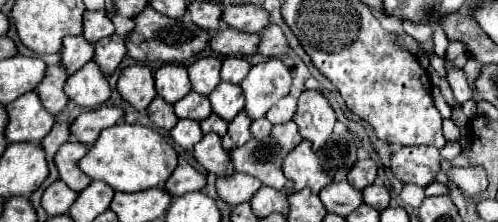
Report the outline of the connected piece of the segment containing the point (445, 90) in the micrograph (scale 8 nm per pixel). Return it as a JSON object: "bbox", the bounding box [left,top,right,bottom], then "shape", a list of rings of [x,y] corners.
{"bbox":[428,69,456,107],"shape":[[[428,69],[428,71],[430,71],[430,77],[432,77],[432,81],[434,81],[434,83],[436,83],[436,85],[442,89],[442,95],[444,95],[444,99],[448,101],[448,105],[450,105],[450,107],[454,107],[456,103],[454,103],[454,97],[452,97],[450,85],[448,85],[444,79],[440,79],[440,77],[436,75],[436,71],[434,71],[434,69]]]}

